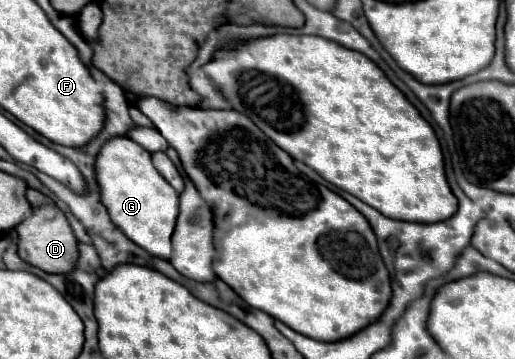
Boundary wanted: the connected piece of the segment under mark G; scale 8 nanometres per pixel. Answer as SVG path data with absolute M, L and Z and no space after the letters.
M114 137L98 153L96 173L102 189L102 203L108 207L112 221L126 233L126 237L130 237L150 255L170 259L170 239L178 217L178 193L156 171L152 153L128 137Z

